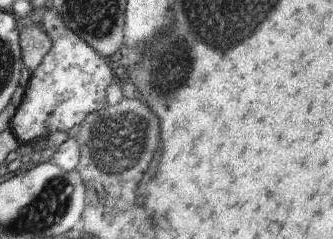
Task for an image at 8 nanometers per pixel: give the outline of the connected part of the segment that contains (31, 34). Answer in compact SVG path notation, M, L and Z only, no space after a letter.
M40 25L20 27L19 45L23 66L34 72L43 57L52 48L52 41L41 29Z

